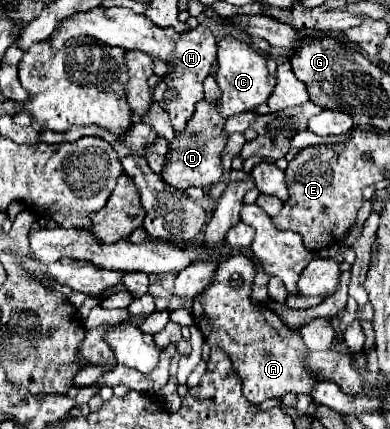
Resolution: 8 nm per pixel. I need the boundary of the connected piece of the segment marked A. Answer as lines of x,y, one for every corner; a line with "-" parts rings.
234,254
222,260
208,288
194,298
192,314
196,326
202,330
208,346
220,348
228,354
242,380
242,394
248,402
262,404
266,400
280,398
286,392
310,394
318,380
306,372
304,364
300,364
300,352
308,352
308,348
302,338
284,326
268,306
254,306
248,300
254,274
256,268
244,254

